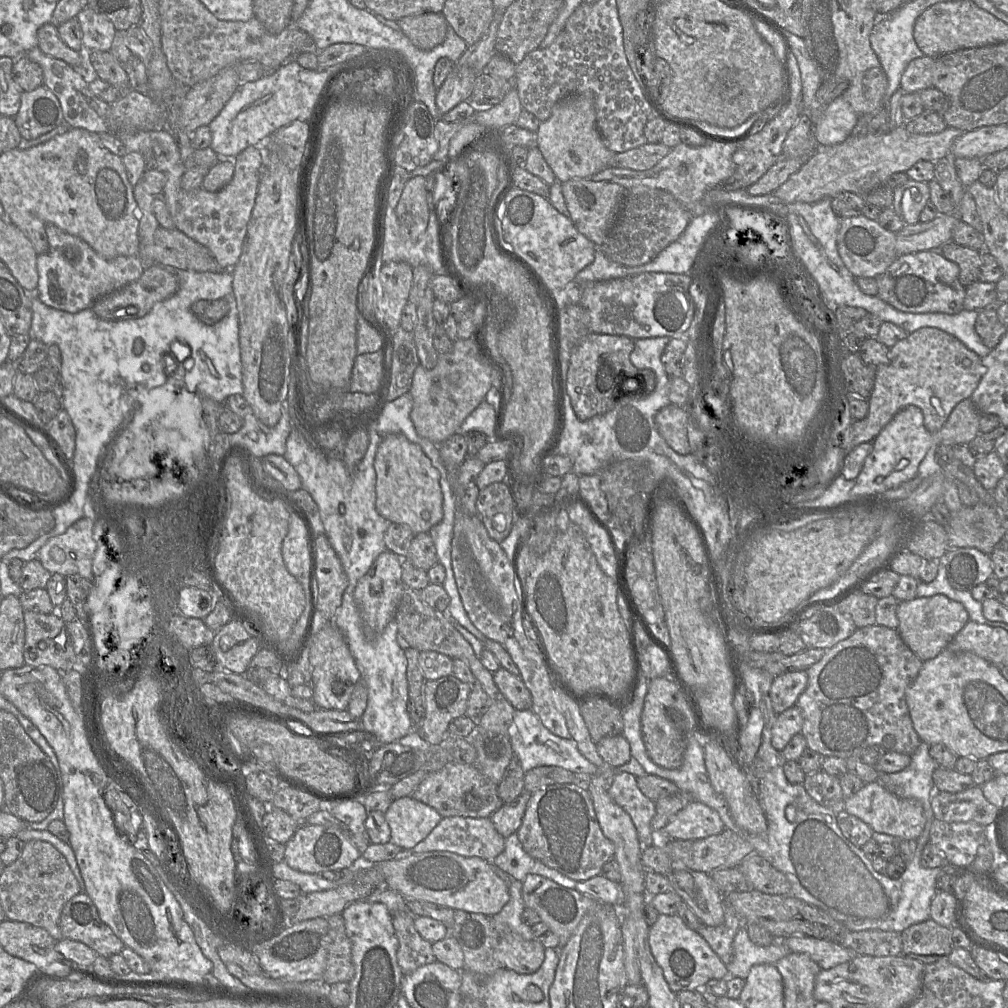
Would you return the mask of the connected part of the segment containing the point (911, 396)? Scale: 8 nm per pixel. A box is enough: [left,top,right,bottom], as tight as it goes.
[851,327,986,447]

